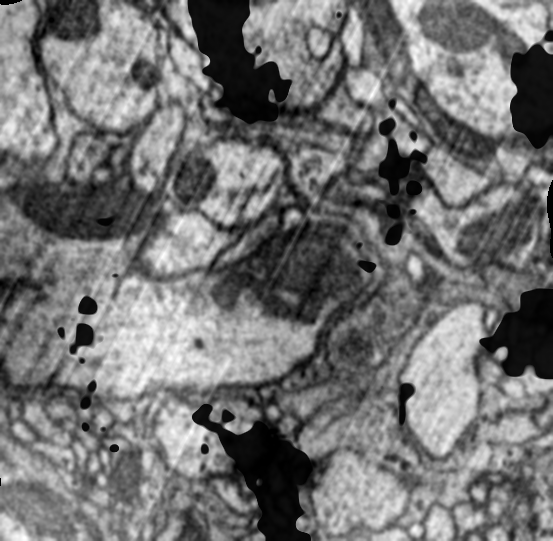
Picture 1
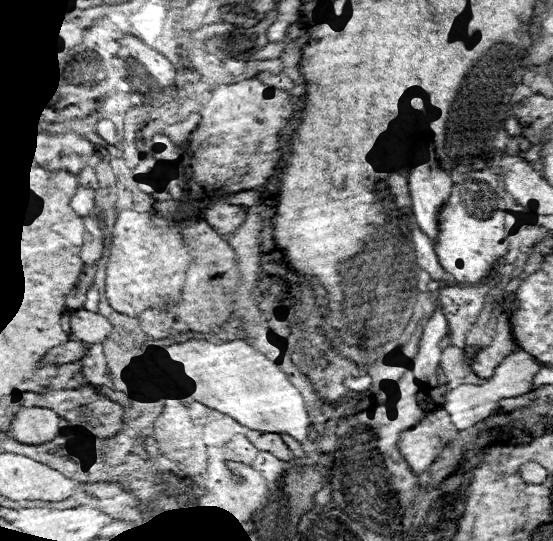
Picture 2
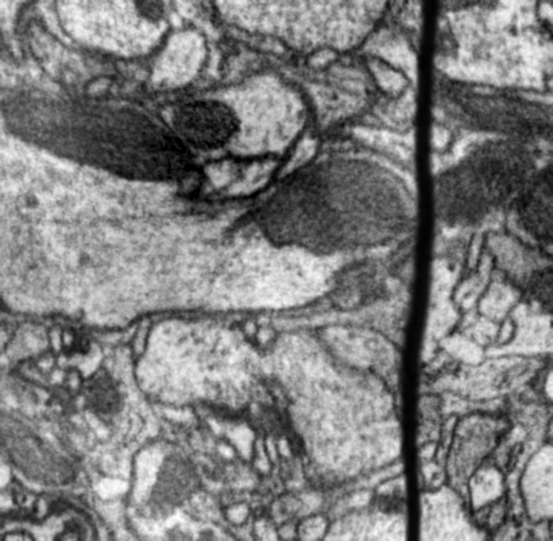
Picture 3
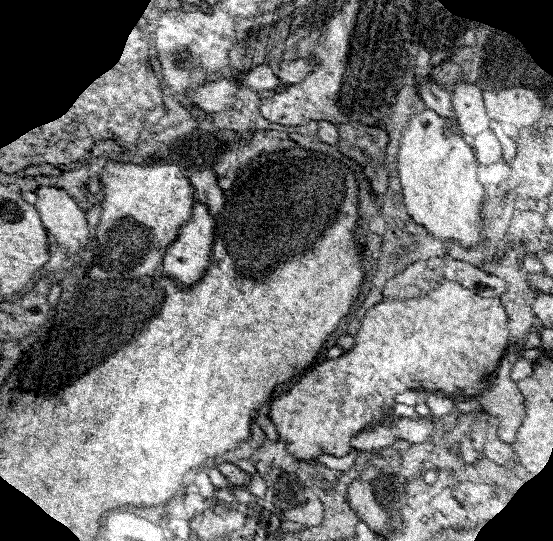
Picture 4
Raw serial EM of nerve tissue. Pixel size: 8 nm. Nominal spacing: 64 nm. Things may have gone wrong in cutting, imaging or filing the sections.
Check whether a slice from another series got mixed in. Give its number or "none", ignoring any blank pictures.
none

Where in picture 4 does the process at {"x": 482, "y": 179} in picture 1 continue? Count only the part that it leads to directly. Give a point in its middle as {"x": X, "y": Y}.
{"x": 292, "y": 72}

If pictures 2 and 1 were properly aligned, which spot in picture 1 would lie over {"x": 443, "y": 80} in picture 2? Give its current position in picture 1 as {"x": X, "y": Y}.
{"x": 90, "y": 250}

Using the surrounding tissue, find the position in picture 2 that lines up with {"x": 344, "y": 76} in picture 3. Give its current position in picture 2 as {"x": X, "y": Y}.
{"x": 493, "y": 323}

